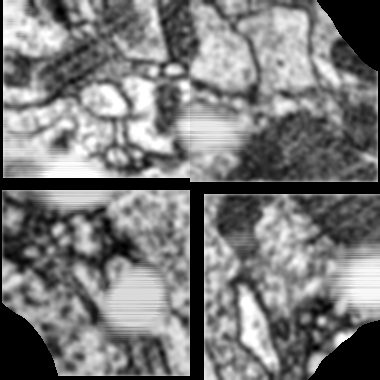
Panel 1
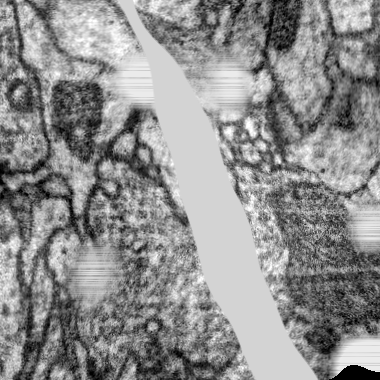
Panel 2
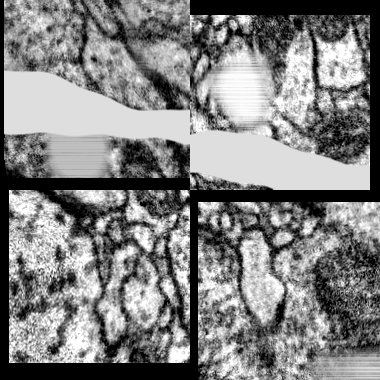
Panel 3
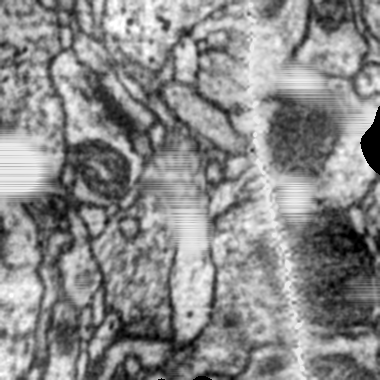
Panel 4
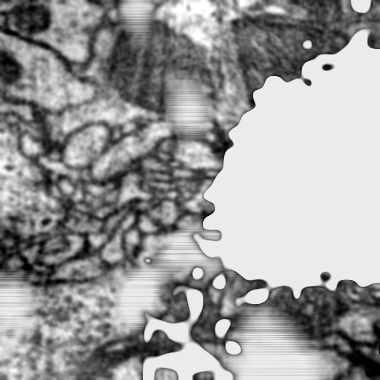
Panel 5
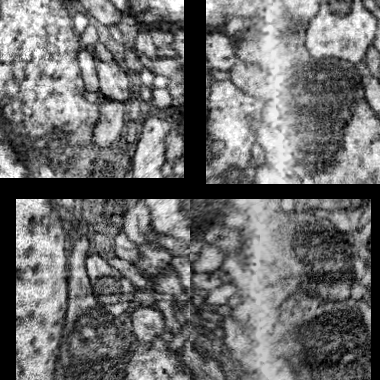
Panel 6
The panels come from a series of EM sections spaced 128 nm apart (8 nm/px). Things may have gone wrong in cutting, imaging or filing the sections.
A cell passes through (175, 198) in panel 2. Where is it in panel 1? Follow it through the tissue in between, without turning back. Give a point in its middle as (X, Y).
(158, 101)

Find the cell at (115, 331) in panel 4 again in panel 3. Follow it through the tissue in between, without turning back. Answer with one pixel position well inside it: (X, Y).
(182, 348)

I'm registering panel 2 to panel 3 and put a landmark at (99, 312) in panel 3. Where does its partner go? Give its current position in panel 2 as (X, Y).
(25, 265)

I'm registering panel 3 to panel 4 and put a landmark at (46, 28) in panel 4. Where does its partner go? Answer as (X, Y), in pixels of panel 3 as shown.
(74, 13)

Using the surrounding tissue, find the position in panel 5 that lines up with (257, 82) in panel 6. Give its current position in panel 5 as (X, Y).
(92, 137)

